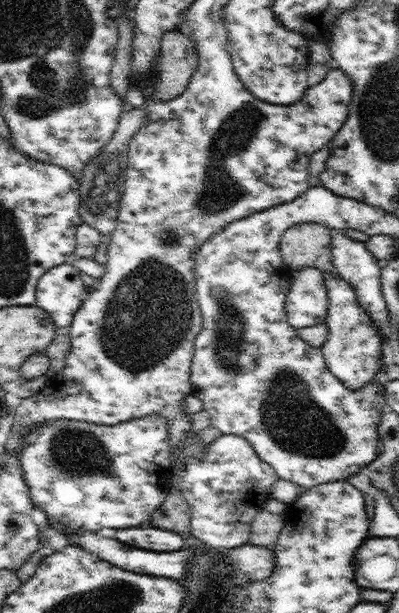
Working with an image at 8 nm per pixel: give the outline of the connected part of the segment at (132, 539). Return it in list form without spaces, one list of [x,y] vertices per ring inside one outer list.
[[[146,525],[117,529],[115,539],[143,550],[169,552],[186,546],[183,538],[179,533]]]

